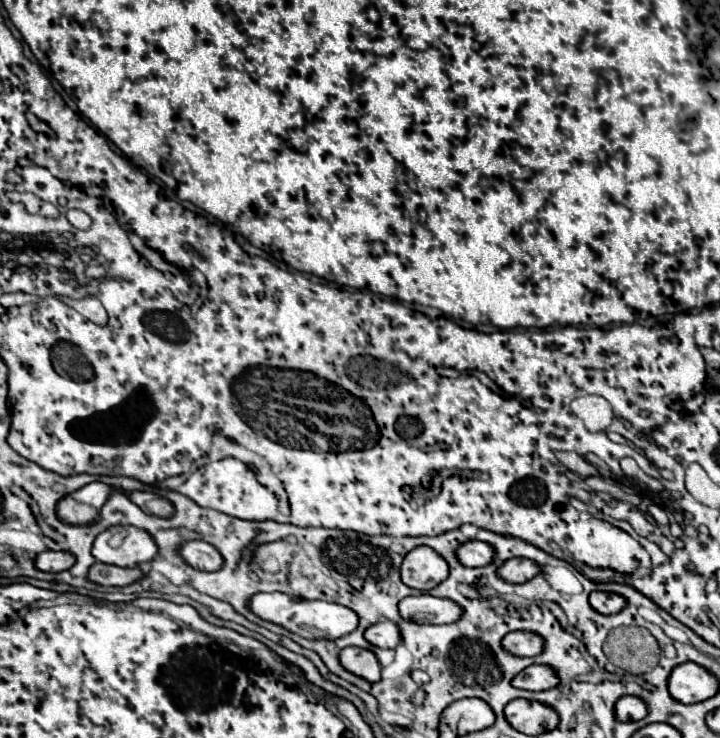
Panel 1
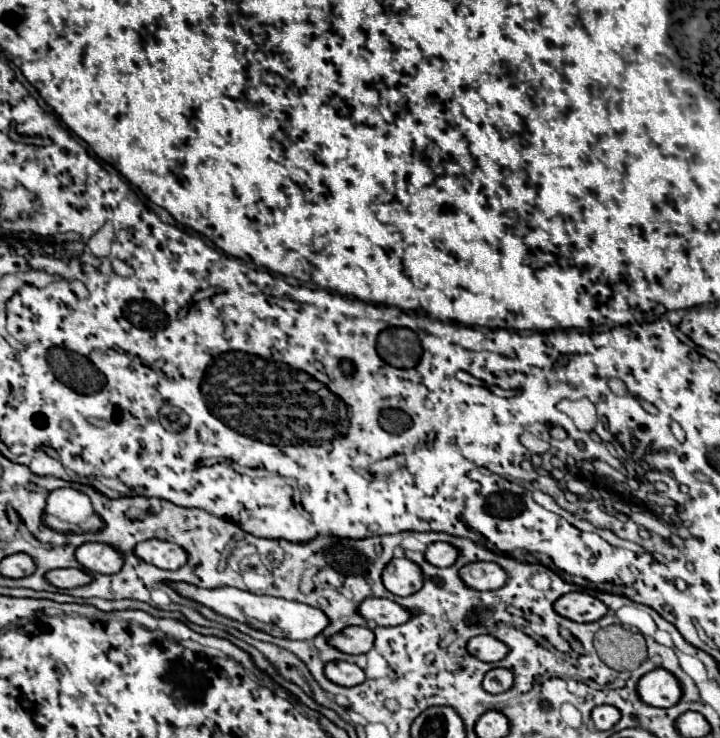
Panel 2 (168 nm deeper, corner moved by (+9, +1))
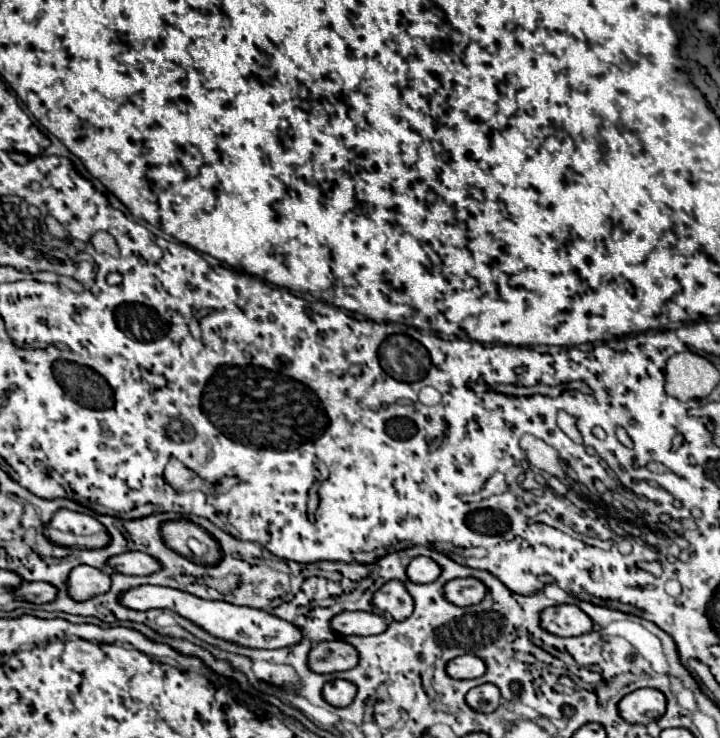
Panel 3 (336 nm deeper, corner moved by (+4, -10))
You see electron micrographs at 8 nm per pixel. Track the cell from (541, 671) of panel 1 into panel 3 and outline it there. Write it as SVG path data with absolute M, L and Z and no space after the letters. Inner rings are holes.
M481 684L473 690L469 690L465 700L473 710L493 712L493 710L497 710L501 696L499 696L499 688L495 688L495 684Z

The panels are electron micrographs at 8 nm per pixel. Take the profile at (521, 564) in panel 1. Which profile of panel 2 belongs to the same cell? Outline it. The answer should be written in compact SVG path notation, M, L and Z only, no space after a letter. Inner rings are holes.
M468 563L458 571L464 585L476 591L494 591L506 583L506 573L494 563Z

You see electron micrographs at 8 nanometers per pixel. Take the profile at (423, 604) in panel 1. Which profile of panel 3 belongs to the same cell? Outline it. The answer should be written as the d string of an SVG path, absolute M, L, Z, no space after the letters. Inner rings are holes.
M341 612L331 620L331 628L343 636L369 636L383 634L387 630L387 622L375 612Z

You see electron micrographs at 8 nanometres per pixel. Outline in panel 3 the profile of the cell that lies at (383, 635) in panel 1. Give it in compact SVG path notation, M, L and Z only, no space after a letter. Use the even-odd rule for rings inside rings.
M337 638L331 642L317 644L309 654L309 668L317 674L351 670L359 664L359 652L349 642Z

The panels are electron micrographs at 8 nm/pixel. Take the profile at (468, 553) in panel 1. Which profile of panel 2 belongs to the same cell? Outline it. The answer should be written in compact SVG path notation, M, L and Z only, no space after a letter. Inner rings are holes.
M430 543L424 551L424 559L434 567L450 567L454 565L456 557L458 553L454 553L454 547L448 543Z

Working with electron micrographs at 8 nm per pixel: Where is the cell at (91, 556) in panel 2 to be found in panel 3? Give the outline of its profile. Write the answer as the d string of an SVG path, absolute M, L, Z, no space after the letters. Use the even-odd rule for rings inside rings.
M87 564L75 566L69 574L69 594L75 600L87 600L111 588L111 576Z

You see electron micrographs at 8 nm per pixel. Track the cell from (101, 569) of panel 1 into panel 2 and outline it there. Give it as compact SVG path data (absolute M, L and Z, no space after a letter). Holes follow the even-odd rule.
M52 569L46 575L46 581L58 589L72 589L90 583L90 577L82 569Z

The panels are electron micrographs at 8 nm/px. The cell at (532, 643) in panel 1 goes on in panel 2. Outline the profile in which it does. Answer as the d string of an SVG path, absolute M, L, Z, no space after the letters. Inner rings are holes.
M480 635L480 637L472 637L468 643L466 643L466 649L470 655L478 657L480 661L486 661L486 663L494 663L494 661L500 661L508 649L502 641L494 639L492 635Z

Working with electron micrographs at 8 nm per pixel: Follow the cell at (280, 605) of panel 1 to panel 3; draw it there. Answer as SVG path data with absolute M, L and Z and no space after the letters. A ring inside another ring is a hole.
M139 586L139 588L125 592L121 602L133 610L151 610L151 608L173 610L173 612L181 614L183 618L189 618L191 622L205 628L209 634L229 640L229 642L235 642L235 644L241 644L241 646L249 646L249 648L287 648L287 646L295 646L295 644L299 644L299 640L303 640L301 628L287 620L279 620L279 616L271 616L269 612L263 612L263 610L251 608L251 606L227 604L223 600L203 600L203 598L191 596L189 592L179 592L175 588Z

